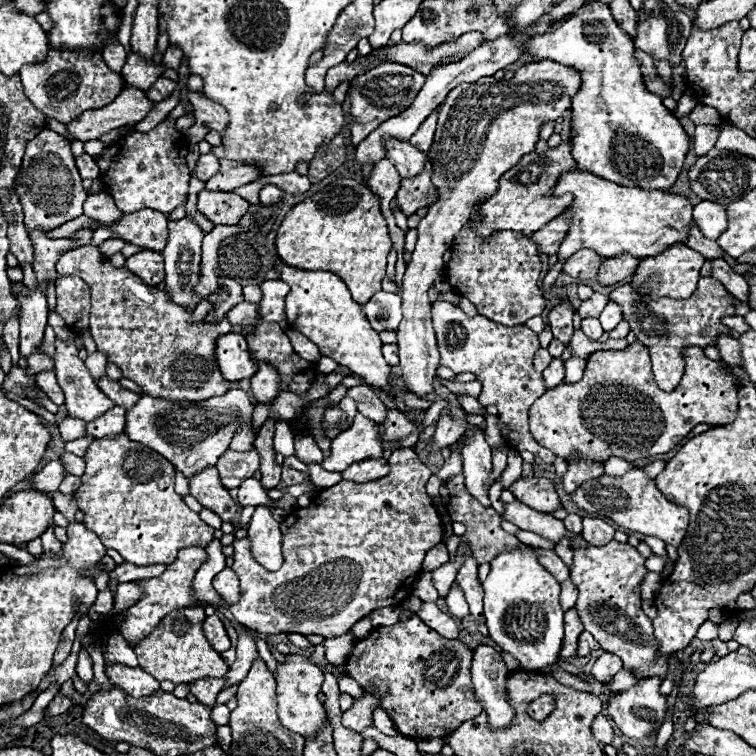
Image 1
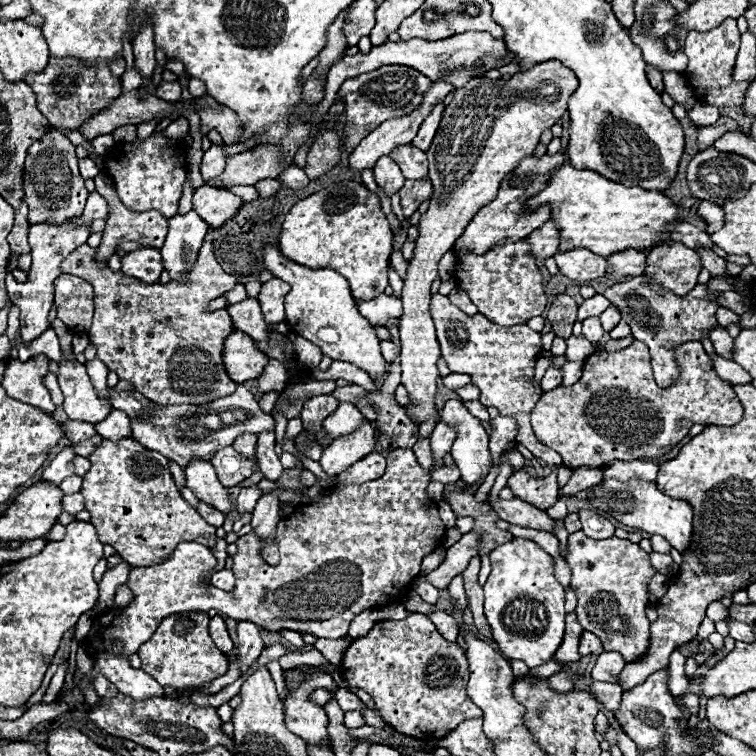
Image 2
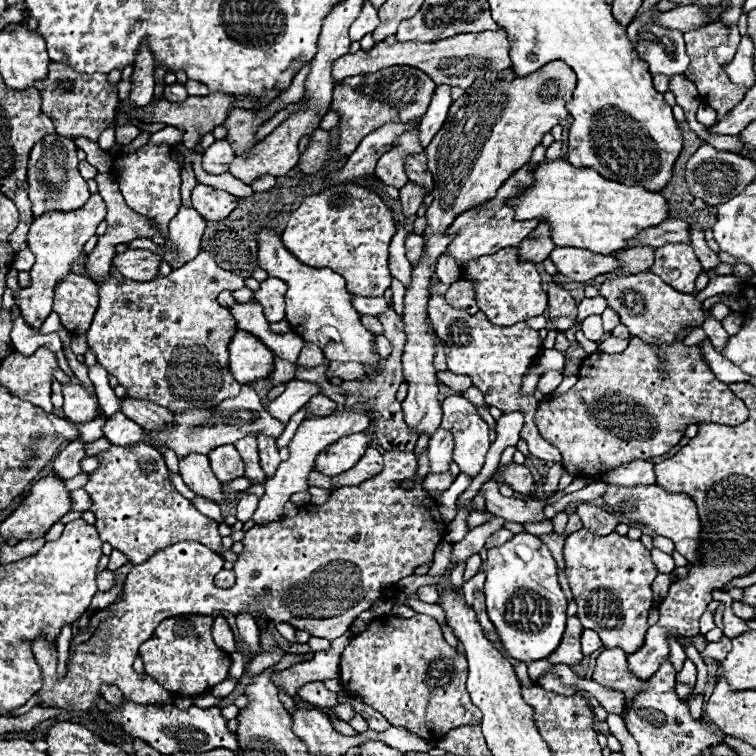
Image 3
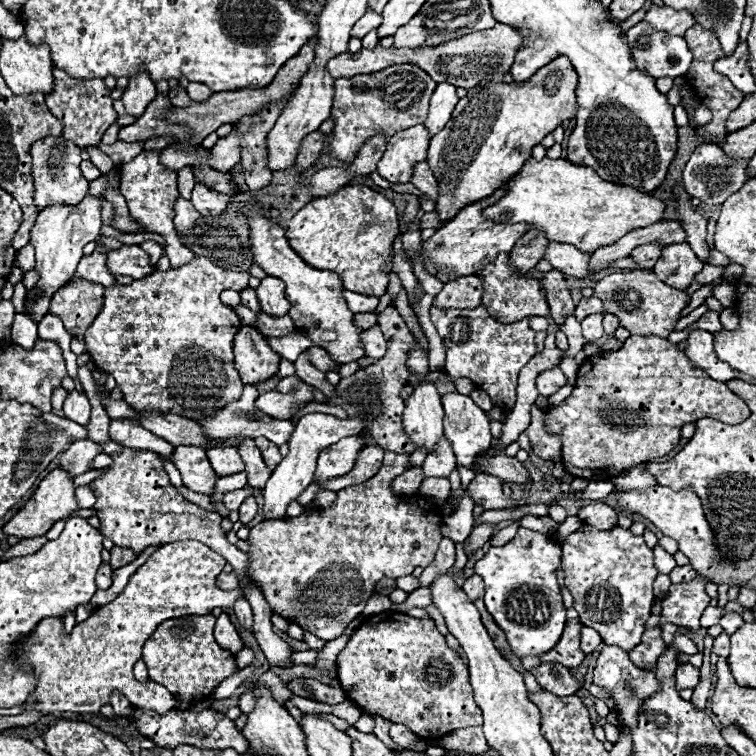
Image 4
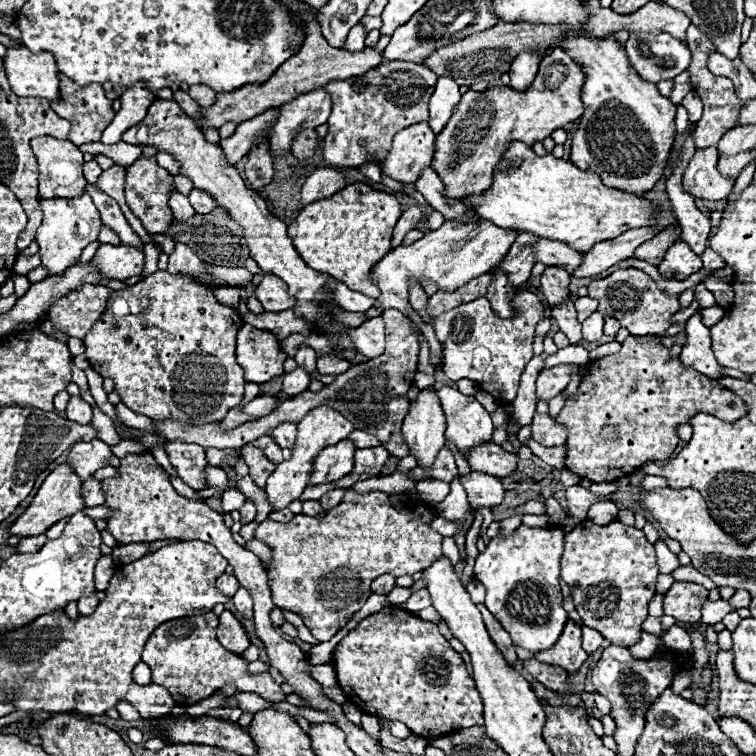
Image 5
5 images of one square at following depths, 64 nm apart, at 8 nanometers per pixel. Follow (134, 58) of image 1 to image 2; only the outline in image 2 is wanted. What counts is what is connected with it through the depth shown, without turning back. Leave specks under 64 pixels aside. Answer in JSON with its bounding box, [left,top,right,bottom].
[120,68,144,92]

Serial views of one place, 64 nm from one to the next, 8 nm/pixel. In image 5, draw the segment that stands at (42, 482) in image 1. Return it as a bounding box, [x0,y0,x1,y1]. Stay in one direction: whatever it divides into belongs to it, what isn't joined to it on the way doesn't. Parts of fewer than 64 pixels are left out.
[68,440,114,480]

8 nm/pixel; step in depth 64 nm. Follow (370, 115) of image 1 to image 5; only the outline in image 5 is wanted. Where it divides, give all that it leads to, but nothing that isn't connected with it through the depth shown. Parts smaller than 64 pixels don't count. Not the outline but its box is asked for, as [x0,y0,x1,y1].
[322,60,436,168]

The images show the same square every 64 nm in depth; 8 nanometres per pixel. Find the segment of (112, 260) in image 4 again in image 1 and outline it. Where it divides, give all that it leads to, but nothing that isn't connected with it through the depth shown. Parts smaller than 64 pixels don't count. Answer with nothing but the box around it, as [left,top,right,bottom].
[124,250,164,286]

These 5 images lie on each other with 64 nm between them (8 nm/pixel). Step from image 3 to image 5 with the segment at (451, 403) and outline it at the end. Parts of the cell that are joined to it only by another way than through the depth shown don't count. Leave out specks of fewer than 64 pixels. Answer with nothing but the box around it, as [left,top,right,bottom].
[436,386,492,452]

